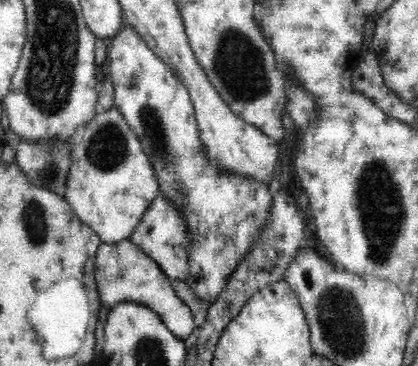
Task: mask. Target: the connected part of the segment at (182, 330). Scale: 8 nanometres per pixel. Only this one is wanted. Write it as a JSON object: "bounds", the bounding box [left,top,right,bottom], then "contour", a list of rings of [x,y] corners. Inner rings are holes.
{"bounds":[94,239,196,341],"contour":[[[130,239],[114,244],[102,243],[97,250],[95,258],[94,277],[97,282],[97,291],[100,302],[107,310],[115,307],[122,301],[146,305],[160,316],[166,328],[178,339],[186,341],[194,332],[196,326],[192,311],[170,286],[170,278],[139,246]]]}

